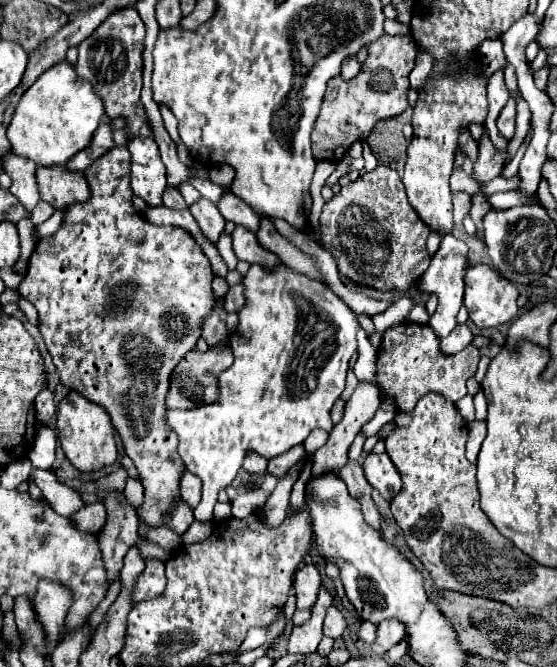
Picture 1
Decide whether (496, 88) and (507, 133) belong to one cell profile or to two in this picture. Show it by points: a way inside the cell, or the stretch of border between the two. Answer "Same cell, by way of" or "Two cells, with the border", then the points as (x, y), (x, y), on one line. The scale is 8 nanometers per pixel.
Two cells, with the border (508, 141), (501, 136), (496, 121), (501, 110), (503, 110), (513, 96)

